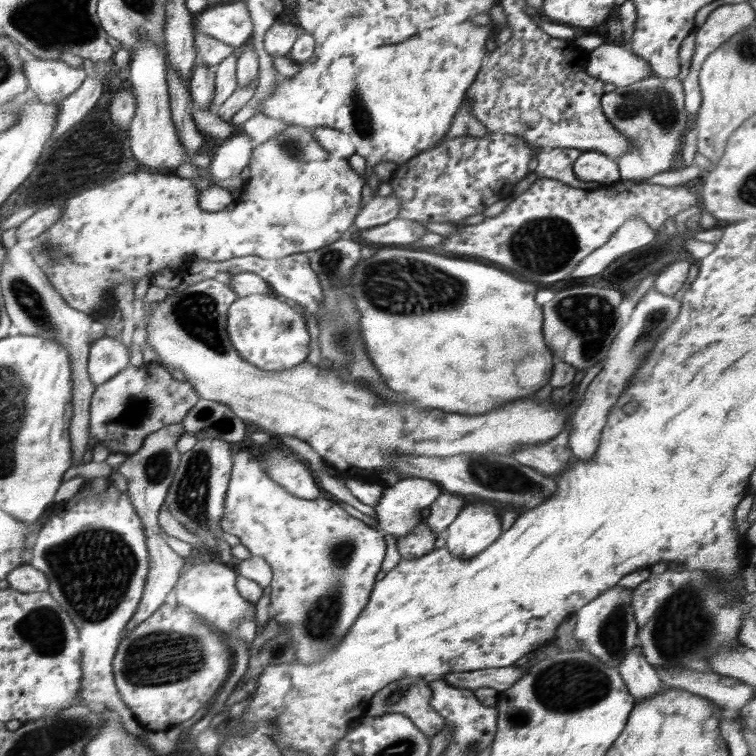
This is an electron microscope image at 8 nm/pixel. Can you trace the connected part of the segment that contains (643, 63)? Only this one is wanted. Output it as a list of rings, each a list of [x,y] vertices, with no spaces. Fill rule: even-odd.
[[[606,41],[591,52],[588,60],[588,75],[617,87],[634,84],[653,74],[648,61],[636,55],[629,44]]]

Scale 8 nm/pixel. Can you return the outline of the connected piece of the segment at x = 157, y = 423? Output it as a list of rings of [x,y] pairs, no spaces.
[[[157,362],[138,367],[128,364],[114,378],[95,388],[90,402],[88,437],[97,438],[98,444],[106,446],[112,453],[131,455],[142,446],[149,434],[165,426],[181,423],[199,400],[188,380],[173,378]]]

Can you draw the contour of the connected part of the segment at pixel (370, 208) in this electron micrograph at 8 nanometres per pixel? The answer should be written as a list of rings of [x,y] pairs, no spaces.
[[[394,192],[388,196],[375,194],[374,198],[360,209],[353,223],[358,230],[374,228],[395,219],[400,209],[400,200]]]

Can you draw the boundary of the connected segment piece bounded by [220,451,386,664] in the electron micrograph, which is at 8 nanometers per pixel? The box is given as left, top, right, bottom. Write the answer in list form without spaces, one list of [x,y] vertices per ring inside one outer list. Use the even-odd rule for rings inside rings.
[[[252,452],[234,453],[220,527],[223,533],[238,537],[252,557],[262,557],[272,567],[269,616],[286,625],[294,644],[298,644],[296,656],[306,664],[316,662],[322,654],[330,652],[354,624],[372,594],[386,552],[382,530],[350,516],[334,500],[326,497],[306,500],[290,494],[260,470],[260,463]]]

